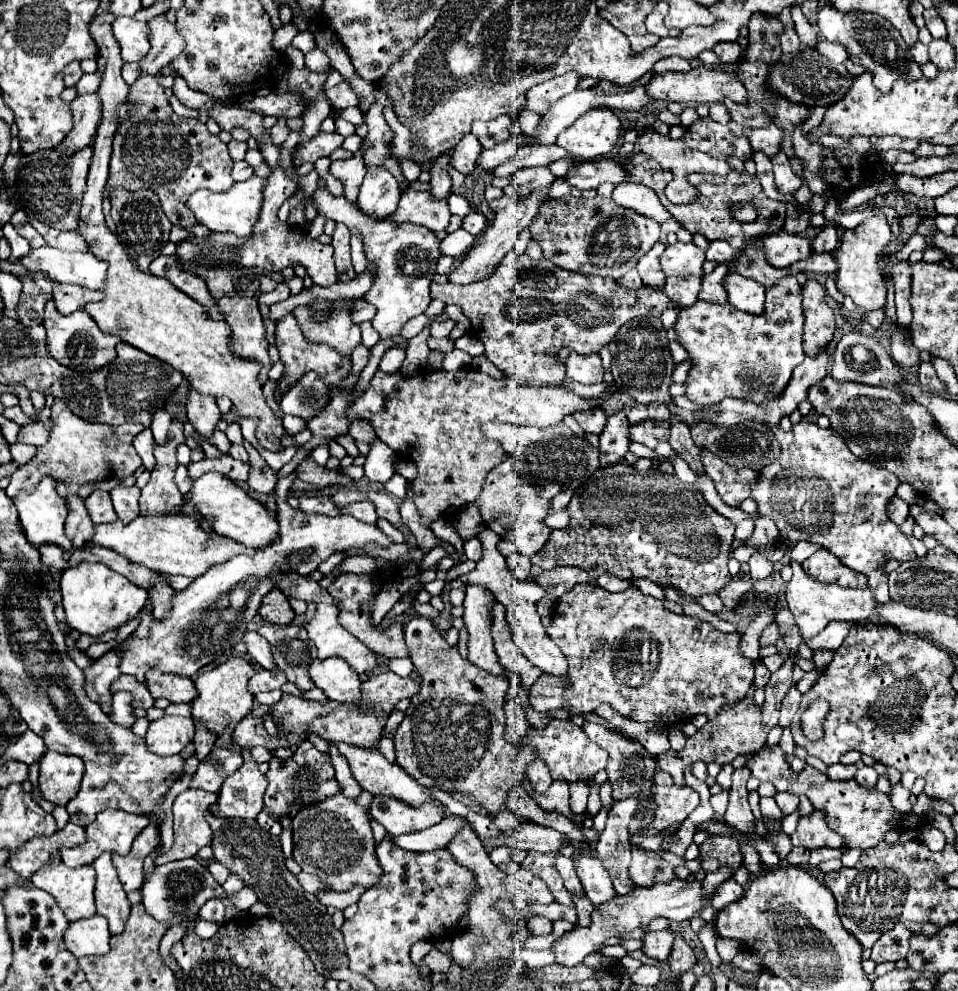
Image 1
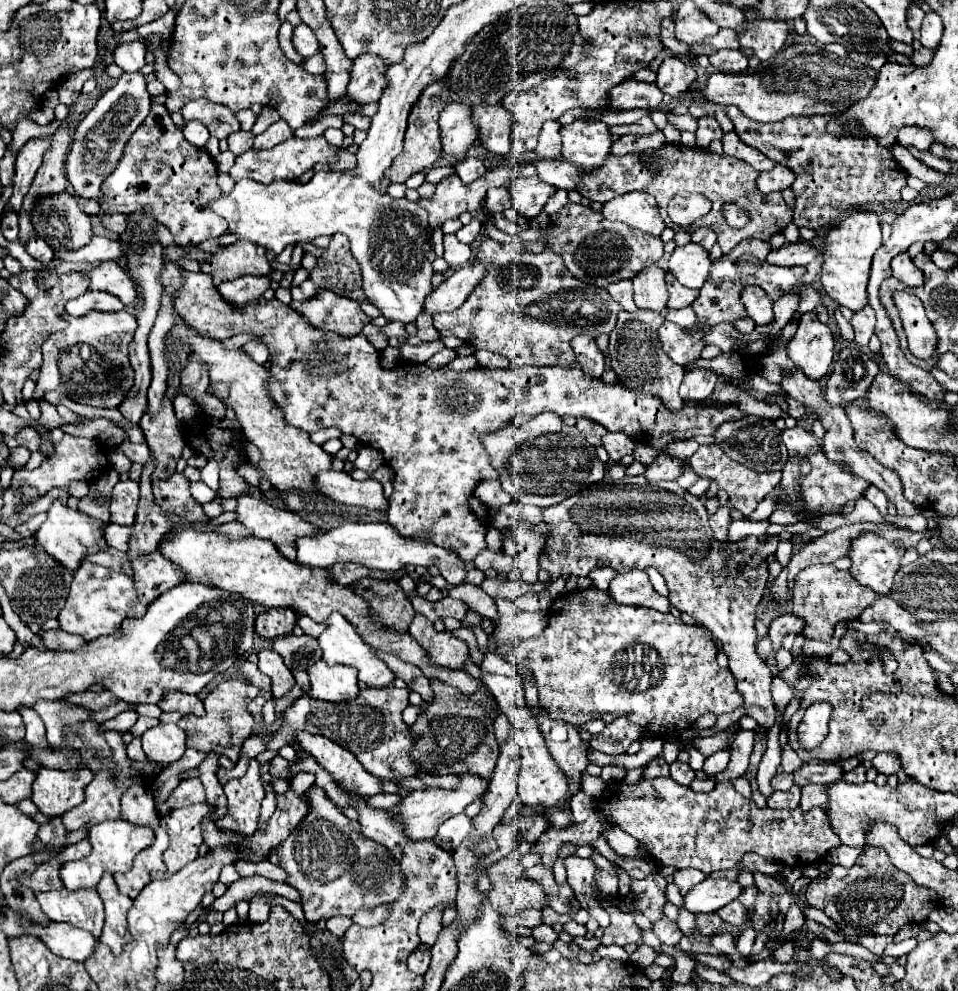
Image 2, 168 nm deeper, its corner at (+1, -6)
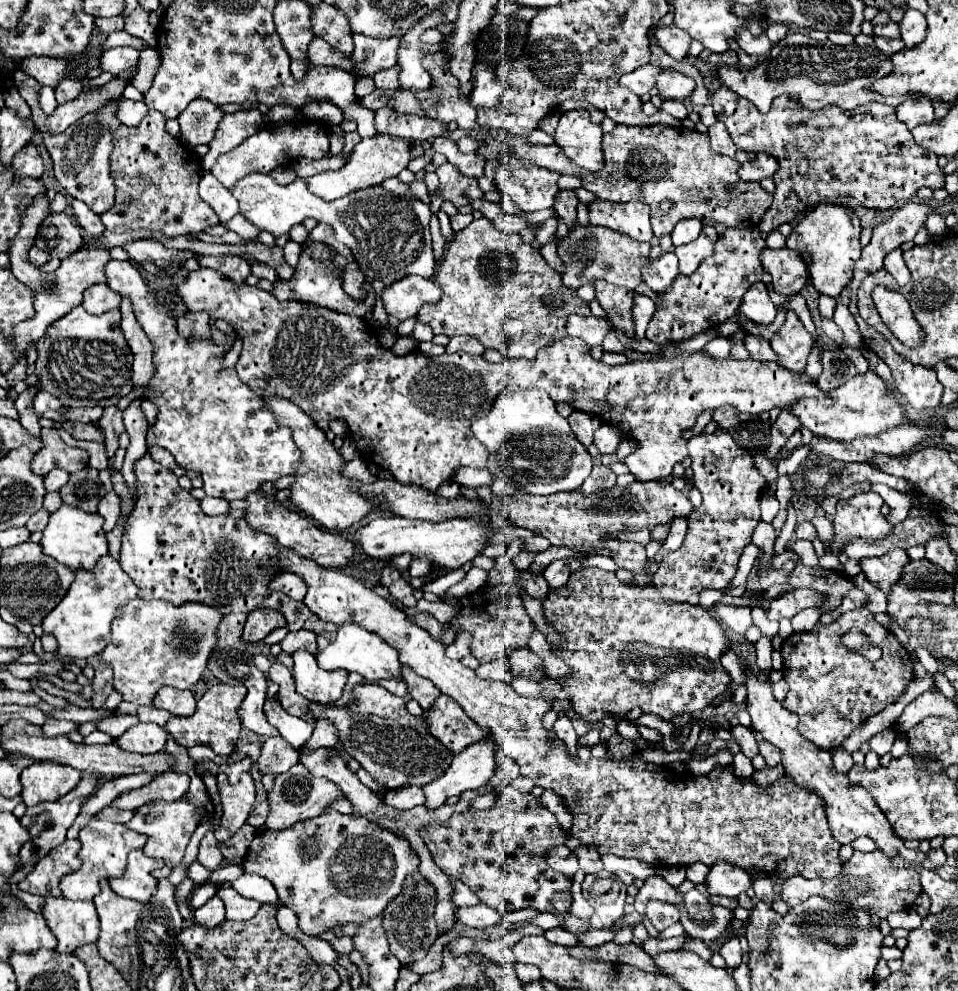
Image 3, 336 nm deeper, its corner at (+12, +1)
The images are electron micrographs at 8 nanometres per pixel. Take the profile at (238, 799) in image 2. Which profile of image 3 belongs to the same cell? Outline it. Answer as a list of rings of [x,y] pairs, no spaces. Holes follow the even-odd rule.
[[[245,772],[239,784],[235,786],[229,784],[225,774],[217,774],[217,782],[223,802],[223,816],[219,828],[215,828],[215,838],[227,840],[233,832],[237,832],[247,822],[247,816],[255,802],[255,786],[249,772]]]

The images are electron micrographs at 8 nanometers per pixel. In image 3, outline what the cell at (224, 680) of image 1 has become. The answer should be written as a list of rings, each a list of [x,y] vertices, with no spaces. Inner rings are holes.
[[[213,684],[199,700],[197,700],[197,710],[193,716],[187,718],[179,718],[179,716],[171,716],[165,724],[167,732],[175,738],[177,744],[189,748],[195,744],[205,744],[211,746],[215,750],[215,754],[219,756],[229,756],[235,750],[235,742],[241,736],[241,720],[237,714],[239,704],[245,698],[245,688],[243,686],[229,686],[229,684]]]

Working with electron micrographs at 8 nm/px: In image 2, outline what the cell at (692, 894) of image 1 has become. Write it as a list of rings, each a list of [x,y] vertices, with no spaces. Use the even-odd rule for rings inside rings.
[[[706,877],[686,895],[686,909],[692,913],[712,913],[738,899],[742,891],[744,887],[738,881]]]

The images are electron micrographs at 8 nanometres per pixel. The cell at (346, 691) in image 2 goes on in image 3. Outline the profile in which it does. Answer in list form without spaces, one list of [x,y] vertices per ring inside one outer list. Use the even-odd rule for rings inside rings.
[[[297,650],[293,654],[293,662],[295,686],[303,698],[319,704],[331,704],[343,696],[343,688],[347,682],[345,670],[321,670],[315,656],[307,650]]]

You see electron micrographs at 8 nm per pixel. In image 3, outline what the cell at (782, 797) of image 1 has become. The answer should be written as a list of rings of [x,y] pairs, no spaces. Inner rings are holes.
[[[779,764],[779,766],[775,766],[775,768],[763,768],[763,770],[755,770],[755,774],[753,774],[753,780],[761,786],[761,788],[767,788],[769,784],[773,784],[777,778],[781,778],[785,774],[785,768],[783,768],[783,764]]]

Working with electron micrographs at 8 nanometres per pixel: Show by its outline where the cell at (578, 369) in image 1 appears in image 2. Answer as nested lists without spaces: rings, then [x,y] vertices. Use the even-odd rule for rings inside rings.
[[[578,335],[572,339],[570,345],[576,353],[576,361],[580,361],[580,365],[588,375],[600,377],[604,373],[604,353],[598,349],[594,337]]]

